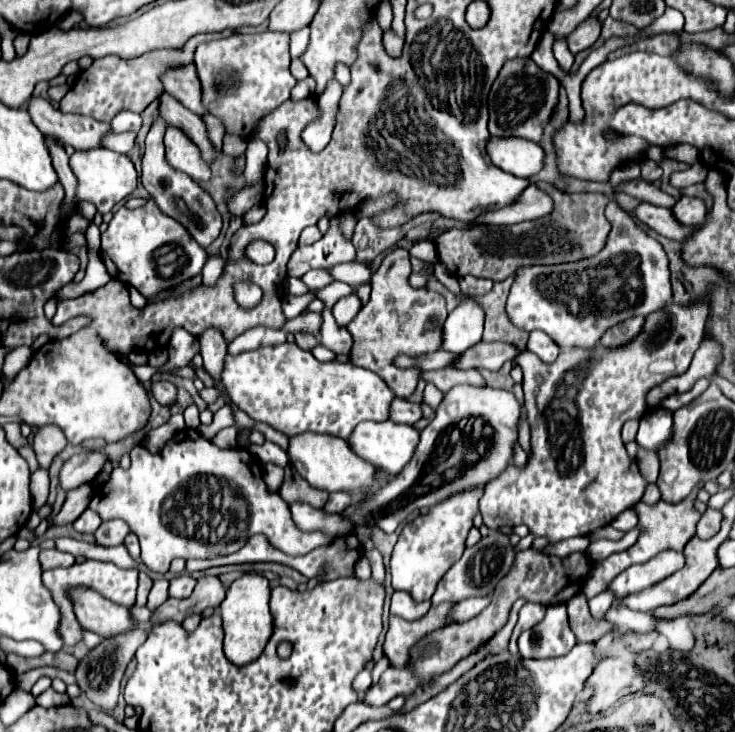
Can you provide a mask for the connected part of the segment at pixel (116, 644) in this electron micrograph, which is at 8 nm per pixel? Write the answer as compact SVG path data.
M136 628L136 632L128 632L128 636L116 636L112 640L102 640L102 644L96 650L90 650L90 654L80 662L78 670L76 670L76 680L78 686L82 688L82 692L100 708L110 710L116 706L118 702L118 694L120 694L120 680L124 676L126 666L130 664L130 660L134 658L136 648L144 642L148 630Z

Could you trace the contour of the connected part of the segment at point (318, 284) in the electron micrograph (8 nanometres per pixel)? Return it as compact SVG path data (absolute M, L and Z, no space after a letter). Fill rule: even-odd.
M328 268L310 270L310 272L306 272L306 274L302 276L302 280L304 280L310 288L322 288L322 286L326 286L326 284L334 282L334 278L332 278L332 274L330 274L330 270L328 270Z

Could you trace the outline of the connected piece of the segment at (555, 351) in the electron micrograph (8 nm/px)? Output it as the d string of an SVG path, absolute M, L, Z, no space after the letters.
M534 330L534 332L530 334L530 338L528 338L528 350L534 352L534 354L536 354L542 362L546 362L546 364L554 362L556 356L560 354L560 348L556 346L556 342L550 340L550 338L548 338L544 332L540 332L540 330Z

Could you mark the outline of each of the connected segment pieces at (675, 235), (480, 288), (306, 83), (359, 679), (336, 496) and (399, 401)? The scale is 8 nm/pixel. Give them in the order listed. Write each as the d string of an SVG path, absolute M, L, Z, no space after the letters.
M640 202L634 210L634 216L650 226L652 230L656 230L658 234L670 238L670 240L686 240L686 236L694 230L694 228L686 228L686 226L680 226L674 216L672 216L672 210L668 208L660 208L660 206L652 206L648 202Z
M464 276L460 278L460 288L464 294L470 296L480 296L480 294L488 294L492 290L494 282L486 280L486 278L476 278L476 276Z
M308 76L306 80L300 80L300 82L294 86L290 98L292 98L292 100L304 100L304 98L308 98L308 96L314 94L314 88L316 88L316 84L314 84L314 80Z
M363 670L354 679L353 686L354 690L358 692L359 700L362 700L364 694L368 688L372 685L371 671Z
M332 492L326 506L324 506L324 512L326 514L338 514L344 508L348 508L350 504L352 504L352 496L348 496L346 492Z
M396 398L392 402L392 422L400 422L400 424L416 424L422 418L422 408L416 402L404 400L404 398Z

